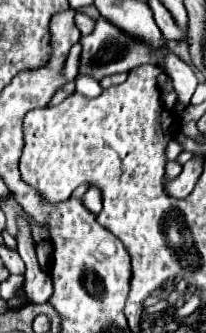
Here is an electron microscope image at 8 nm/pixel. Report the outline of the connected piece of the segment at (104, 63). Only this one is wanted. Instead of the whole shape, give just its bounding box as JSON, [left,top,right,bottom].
[80,19,150,79]

